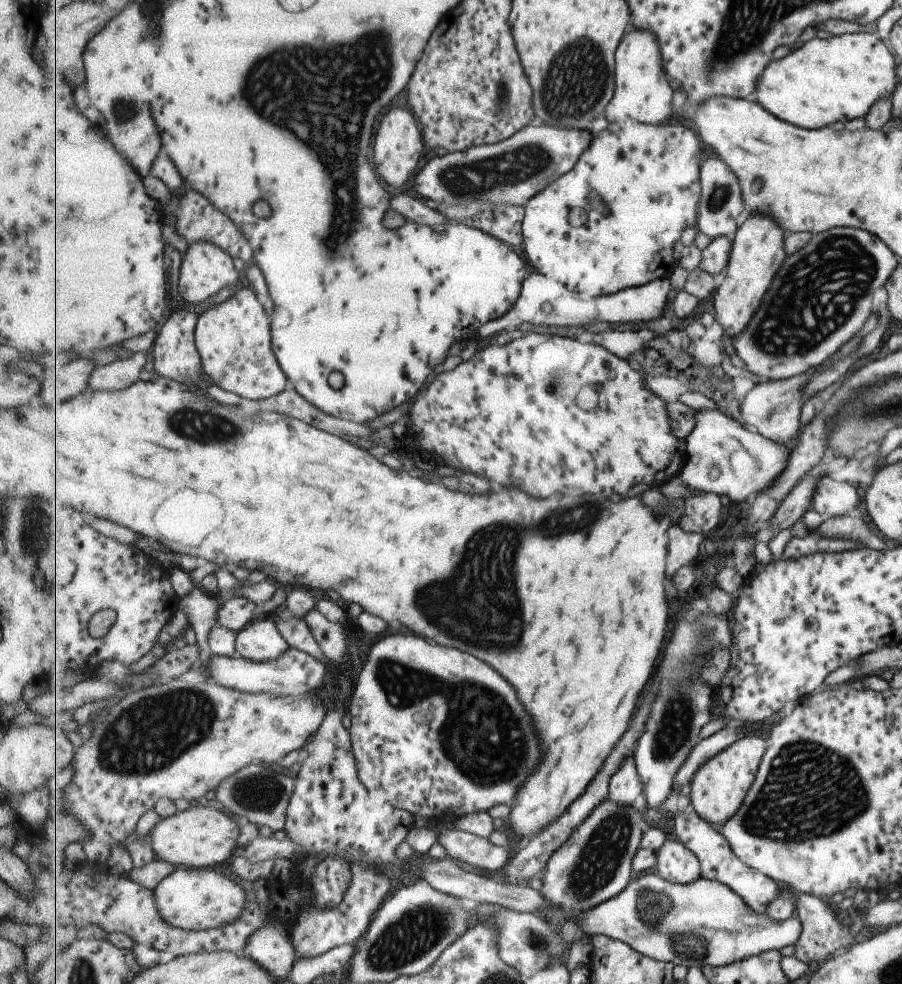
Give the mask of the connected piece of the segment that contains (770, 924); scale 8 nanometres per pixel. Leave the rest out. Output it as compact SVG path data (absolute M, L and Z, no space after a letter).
M659 874L636 876L617 896L595 908L578 912L576 920L578 926L591 937L607 935L630 944L645 956L688 968L703 968L705 965L724 967L772 950L779 951L785 946L795 945L802 933L802 924L797 915L786 921L778 921L769 914L758 913L742 896L721 881L701 878L695 883L682 885L669 882Z

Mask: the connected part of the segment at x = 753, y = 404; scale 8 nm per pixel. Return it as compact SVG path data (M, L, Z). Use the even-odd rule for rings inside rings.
M810 372L797 375L791 379L781 379L778 381L766 381L761 385L757 385L753 390L749 391L747 398L742 402L741 410L742 415L751 427L755 427L756 430L764 437L773 440L773 442L784 445L785 447L793 446L795 440L798 438L799 428L801 428L801 408L805 404L804 396L802 395L802 389L808 384L808 381L812 378Z

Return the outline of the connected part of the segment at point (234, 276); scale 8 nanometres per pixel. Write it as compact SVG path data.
M197 241L188 245L179 269L177 294L179 301L189 307L203 304L223 288L233 286L239 280L239 272L233 264L233 257L220 246L209 241Z

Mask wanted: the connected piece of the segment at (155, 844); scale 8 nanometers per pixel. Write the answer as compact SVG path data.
M192 805L186 811L179 811L169 818L159 820L152 828L149 840L156 854L174 865L185 864L193 869L221 868L239 852L239 825L241 823L235 822L223 810L209 805Z

